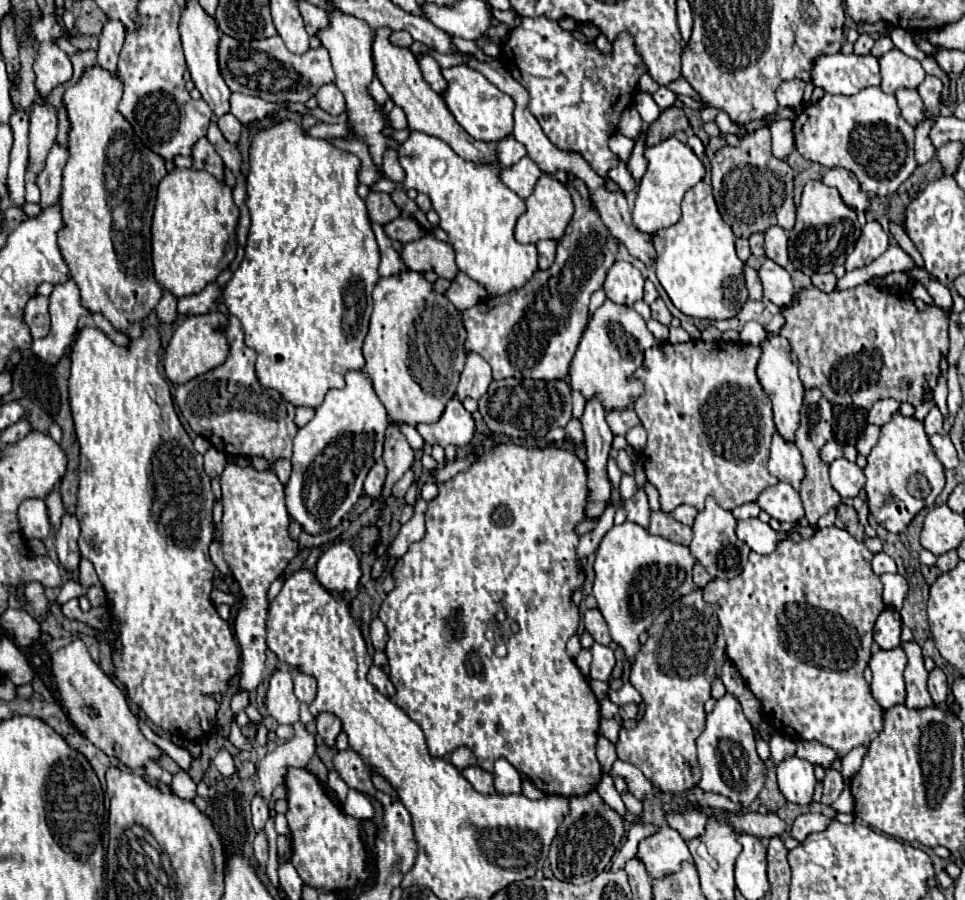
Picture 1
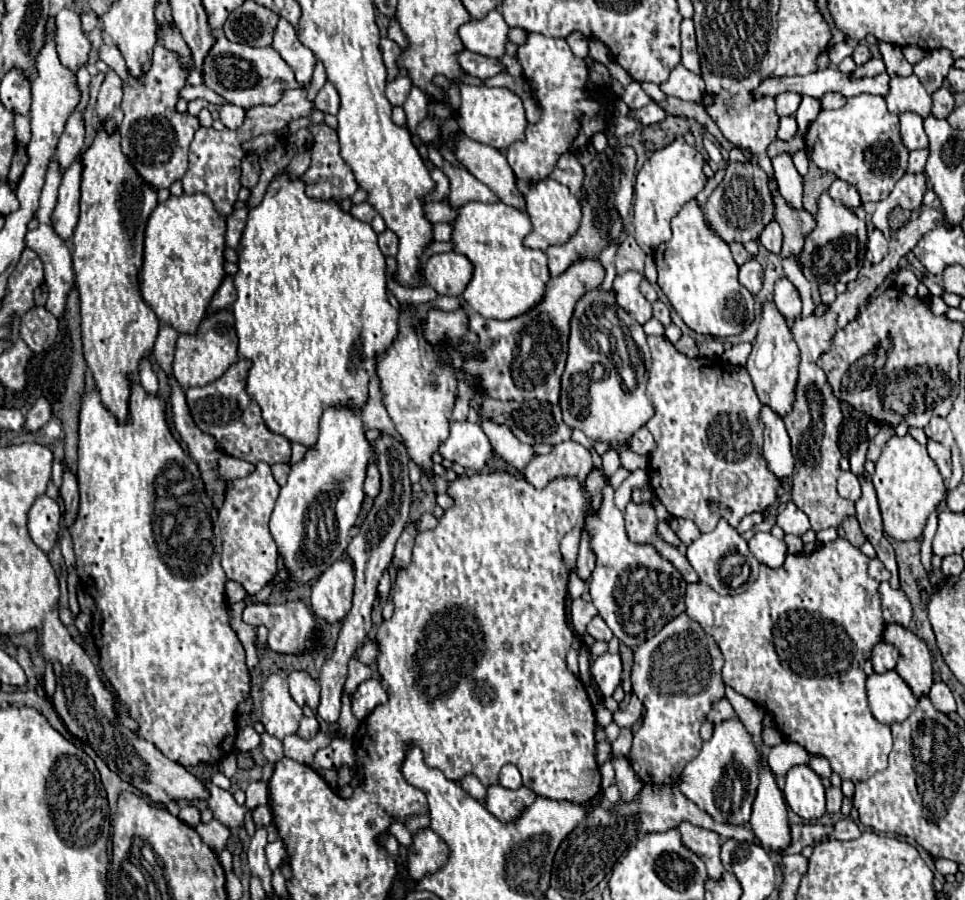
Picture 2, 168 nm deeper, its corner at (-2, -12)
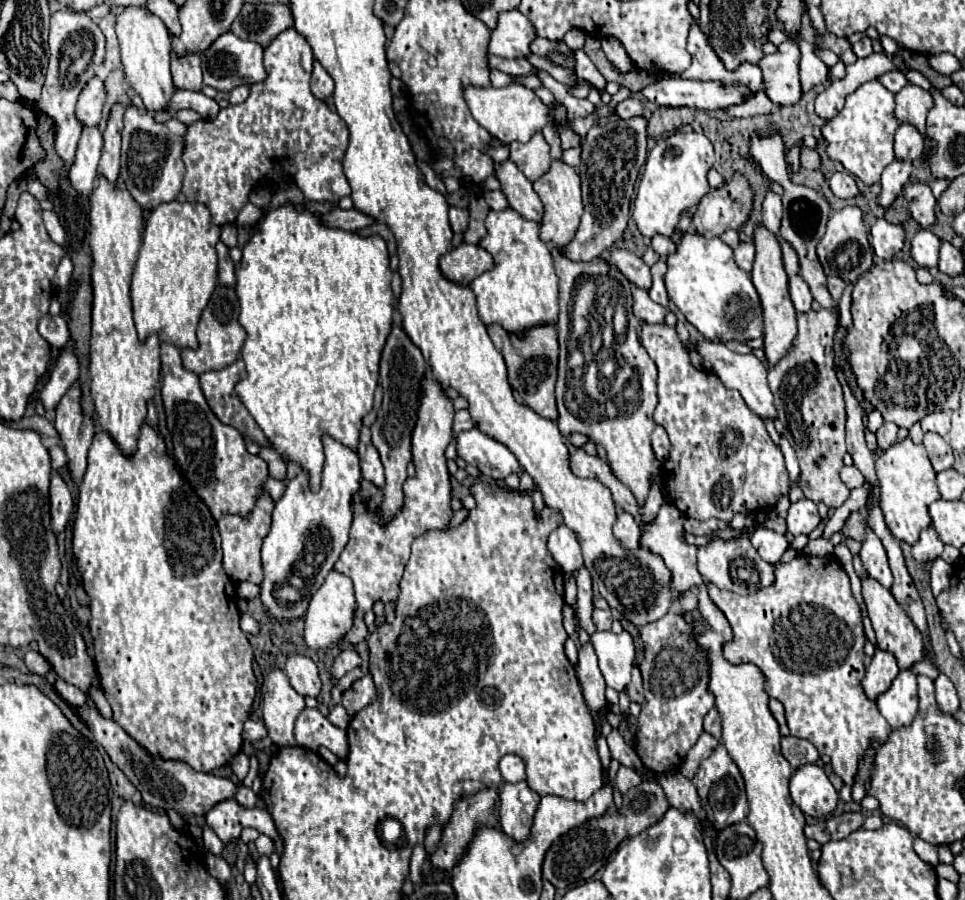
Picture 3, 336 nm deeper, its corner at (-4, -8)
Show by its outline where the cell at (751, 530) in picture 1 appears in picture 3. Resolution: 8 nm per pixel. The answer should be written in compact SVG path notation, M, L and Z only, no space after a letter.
M757 529L751 537L751 545L767 563L779 563L789 541L785 539L785 535L779 535L771 529Z

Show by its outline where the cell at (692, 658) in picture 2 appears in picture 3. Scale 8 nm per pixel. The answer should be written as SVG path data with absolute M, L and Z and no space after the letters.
M669 611L661 621L645 625L639 633L645 645L645 657L641 661L645 701L641 705L635 751L641 757L643 765L653 773L673 773L679 769L687 751L697 743L699 735L703 733L703 717L709 709L715 707L715 695L709 691L709 659L707 651L695 641L693 625L689 625L685 617L677 611Z

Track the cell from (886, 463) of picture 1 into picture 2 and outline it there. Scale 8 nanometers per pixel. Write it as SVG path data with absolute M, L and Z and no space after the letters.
M895 435L887 441L881 457L875 463L875 473L871 475L871 481L877 491L885 533L895 541L919 539L923 535L929 515L947 495L939 469L931 461L927 449L919 445L911 435Z

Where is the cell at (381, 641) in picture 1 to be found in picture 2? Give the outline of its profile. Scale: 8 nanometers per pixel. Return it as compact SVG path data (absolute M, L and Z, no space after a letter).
M367 641L367 643L363 645L363 649L359 651L359 655L357 655L357 659L359 659L361 663L365 663L365 665L375 663L375 657L377 657L377 643L375 643L375 641Z

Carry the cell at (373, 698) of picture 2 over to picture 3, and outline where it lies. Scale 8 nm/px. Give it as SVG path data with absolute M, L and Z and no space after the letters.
M367 673L365 677L361 677L359 681L355 681L351 685L351 689L343 695L343 707L347 709L349 715L355 715L357 711L361 711L363 707L367 707L369 703L373 703L377 697L375 691L375 683L373 677Z

